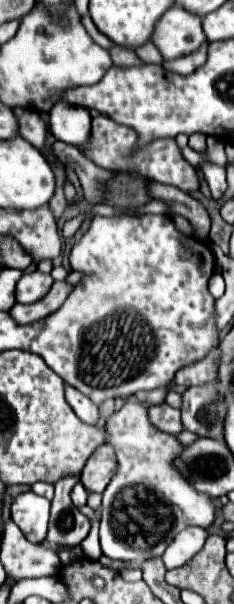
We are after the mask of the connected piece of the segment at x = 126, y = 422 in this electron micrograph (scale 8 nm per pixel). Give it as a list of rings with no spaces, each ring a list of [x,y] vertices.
[[[127,402],[119,412],[115,412],[107,424],[105,424],[109,438],[107,442],[113,444],[117,460],[119,460],[119,470],[117,476],[111,480],[107,490],[103,492],[103,504],[101,504],[101,550],[105,556],[113,560],[123,560],[123,562],[143,562],[151,556],[161,556],[167,548],[167,544],[175,538],[177,532],[181,532],[185,526],[201,526],[209,528],[215,520],[215,506],[209,496],[203,496],[171,468],[171,460],[183,450],[183,446],[175,440],[173,434],[165,434],[151,426],[147,420],[147,408],[139,402]]]

